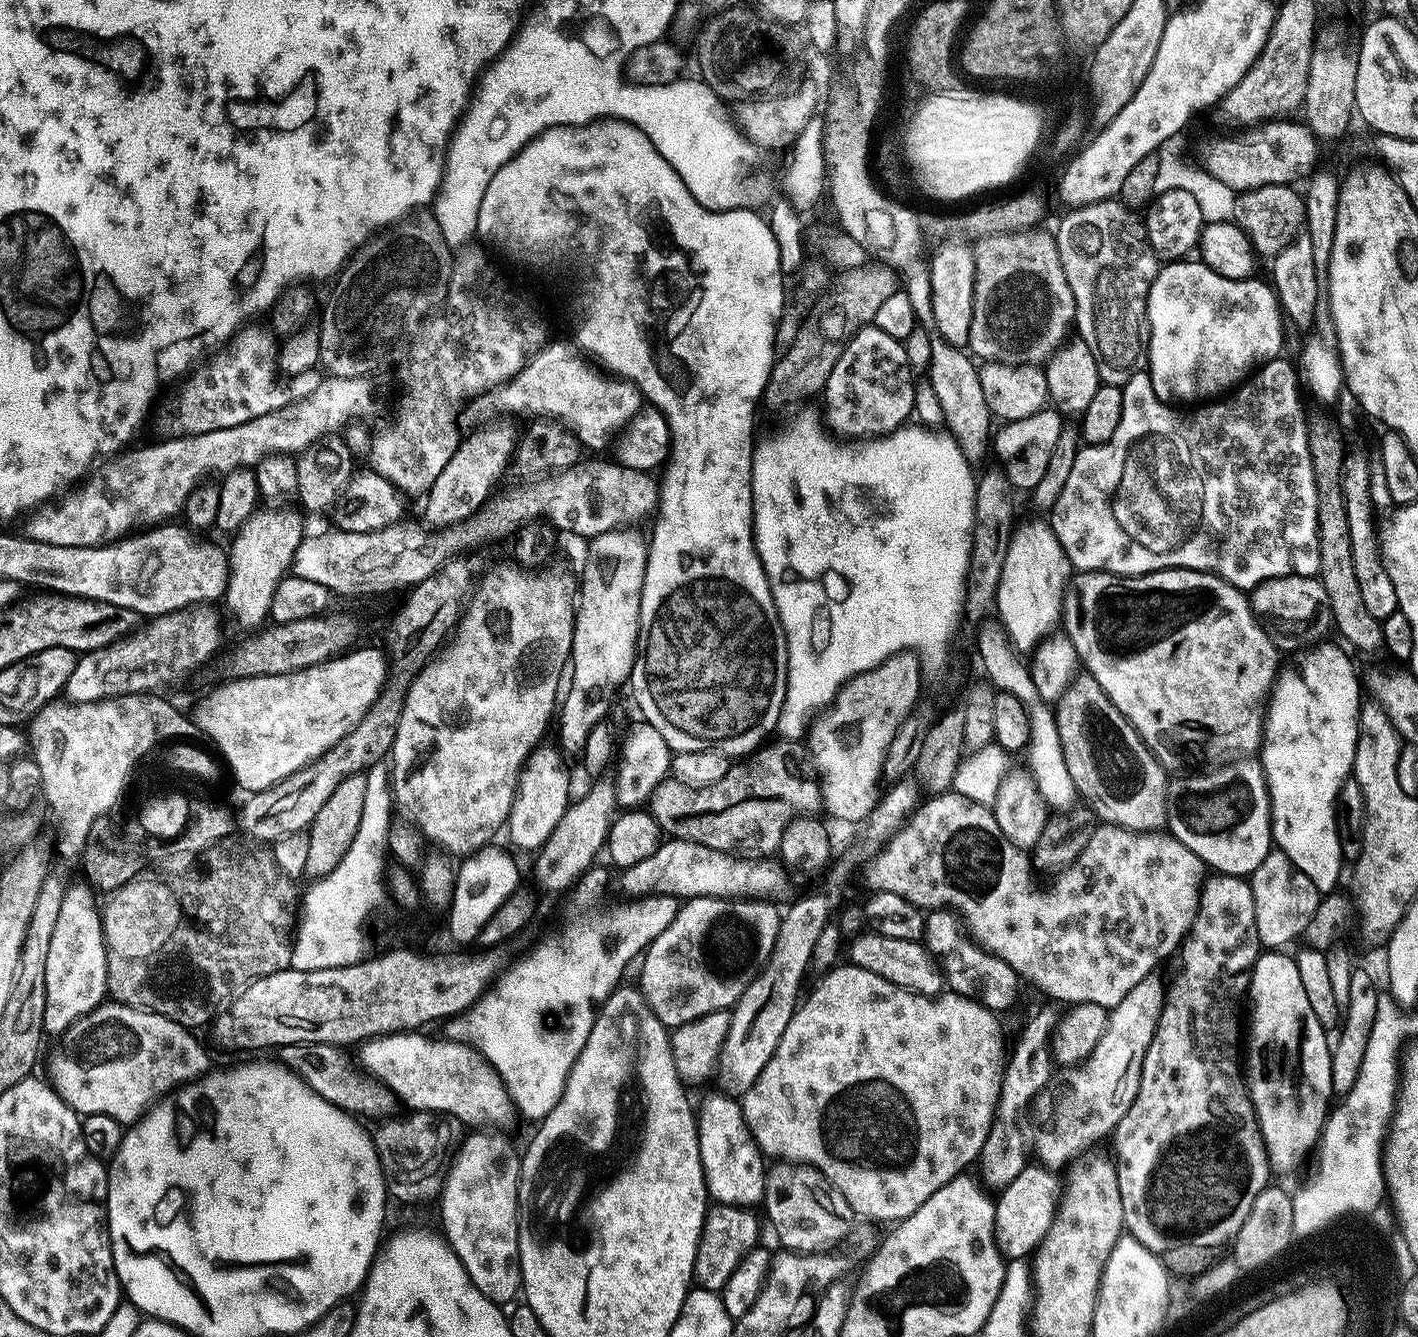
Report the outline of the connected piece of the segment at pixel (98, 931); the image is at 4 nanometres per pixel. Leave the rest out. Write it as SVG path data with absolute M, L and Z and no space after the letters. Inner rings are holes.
M76 886L63 893L46 959L44 1032L63 1035L69 1027L102 1004L108 996L108 959L103 919L94 906L93 891Z

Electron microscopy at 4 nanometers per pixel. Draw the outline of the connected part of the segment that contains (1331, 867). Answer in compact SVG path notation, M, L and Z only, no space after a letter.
M1329 642L1308 650L1300 672L1285 671L1277 679L1266 708L1262 763L1272 799L1272 839L1275 847L1294 862L1321 893L1331 893L1340 880L1346 857L1342 828L1338 823L1338 801L1353 775L1356 743L1360 737L1360 680L1352 660Z

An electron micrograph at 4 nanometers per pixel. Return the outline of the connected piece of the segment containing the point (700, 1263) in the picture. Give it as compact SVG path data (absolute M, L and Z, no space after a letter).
M730 1204L709 1207L692 1271L699 1287L719 1293L726 1282L730 1282L730 1276L739 1267L741 1259L761 1243L760 1220L754 1213L752 1208L735 1209Z

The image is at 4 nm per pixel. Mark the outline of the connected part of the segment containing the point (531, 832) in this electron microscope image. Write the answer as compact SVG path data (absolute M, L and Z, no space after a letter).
M537 747L528 757L528 763L520 769L520 779L516 786L516 797L508 815L506 833L508 840L516 848L535 854L540 847L554 834L554 826L562 822L562 814L566 814L570 803L568 784L570 772L564 769L565 757L555 747Z

